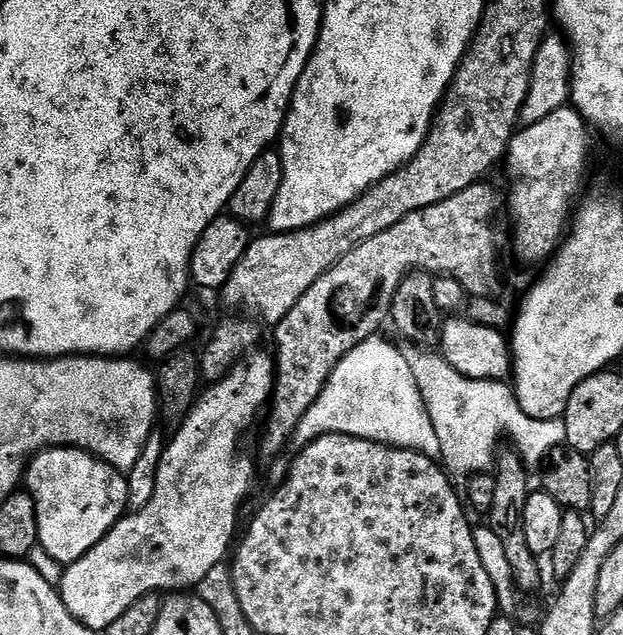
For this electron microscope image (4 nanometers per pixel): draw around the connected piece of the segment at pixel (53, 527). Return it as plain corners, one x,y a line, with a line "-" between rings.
46,448
28,461
23,484
35,504
37,543
60,566
74,564
126,515
127,476
83,448

